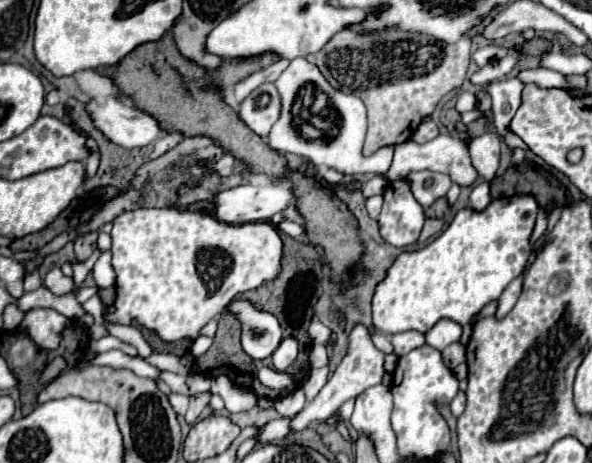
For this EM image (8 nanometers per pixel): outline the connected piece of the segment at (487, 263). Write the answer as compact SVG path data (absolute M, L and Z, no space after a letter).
M513 194L503 198L491 198L489 206L481 212L473 208L463 208L455 214L449 228L435 238L431 244L427 244L421 250L415 252L403 252L393 262L393 266L387 272L387 278L377 286L377 292L373 296L373 324L377 330L383 330L387 334L397 334L405 330L417 330L417 332L429 332L439 320L447 318L457 324L461 324L463 333L460 343L466 346L471 338L471 318L481 312L489 302L497 300L505 286L523 274L527 260L531 256L531 232L535 226L539 204L531 194Z

